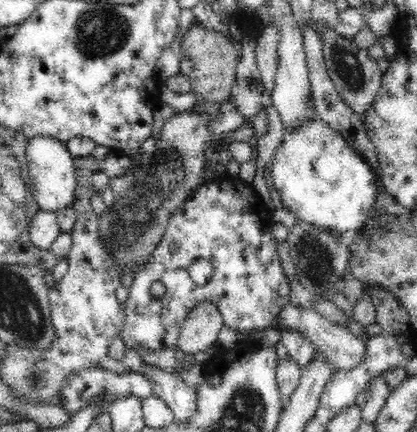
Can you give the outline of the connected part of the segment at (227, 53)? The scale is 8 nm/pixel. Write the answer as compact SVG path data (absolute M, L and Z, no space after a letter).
M195 20L191 24L192 28L186 32L186 38L182 40L180 73L190 79L198 103L210 101L222 104L233 94L240 51L236 51L233 42L222 32L206 30L204 24Z

